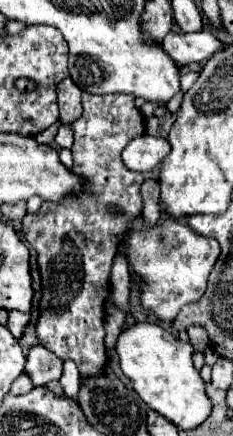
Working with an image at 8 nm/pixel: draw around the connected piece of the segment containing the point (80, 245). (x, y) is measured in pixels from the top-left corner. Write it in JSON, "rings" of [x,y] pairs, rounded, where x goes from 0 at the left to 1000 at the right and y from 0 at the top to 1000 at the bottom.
{"rings":[[[356,216],[356,266],[305,284],[322,326],[305,335],[313,353],[313,385],[305,394],[330,399],[365,427],[348,445],[279,450],[245,468],[185,463],[176,477],[99,500],[99,537],[133,569],[159,573],[167,619],[176,619],[176,651],[185,651],[185,683],[176,683],[176,725],[159,743],[159,775],[167,784],[210,798],[262,826],[313,826],[339,839],[348,862],[416,858],[451,830],[451,688],[468,679],[468,628],[476,601],[502,583],[511,555],[536,541],[536,528],[571,500],[588,500],[614,482],[605,463],[605,422],[614,399],[562,394],[519,372],[519,349],[554,330],[554,321],[622,307],[622,271],[579,243],[579,220],[554,216]]]}

